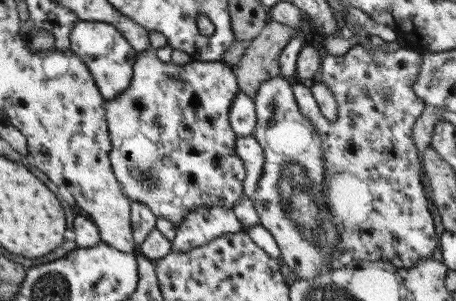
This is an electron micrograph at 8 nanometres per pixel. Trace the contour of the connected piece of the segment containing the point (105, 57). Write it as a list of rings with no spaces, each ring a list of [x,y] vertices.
[[[81,23],[73,26],[69,40],[71,42],[70,49],[87,63],[104,99],[113,100],[123,90],[127,90],[133,76],[137,52],[122,32],[108,23]]]

